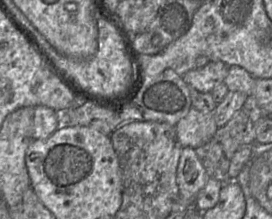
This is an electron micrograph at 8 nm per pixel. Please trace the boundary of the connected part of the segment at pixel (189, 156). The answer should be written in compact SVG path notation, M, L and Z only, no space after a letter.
M183 147L176 171L179 198L195 200L196 202L197 195L208 178L195 149Z

